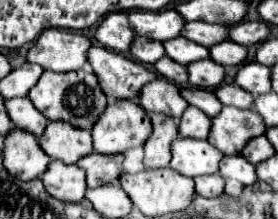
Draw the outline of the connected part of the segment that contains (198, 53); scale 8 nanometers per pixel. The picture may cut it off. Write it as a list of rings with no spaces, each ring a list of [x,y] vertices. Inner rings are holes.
[[[178,36],[174,40],[166,40],[164,48],[166,48],[166,56],[170,56],[172,60],[176,60],[178,64],[184,64],[184,66],[188,66],[196,60],[210,58],[208,48],[202,48],[200,44],[194,44],[192,40],[186,40],[184,36]]]

